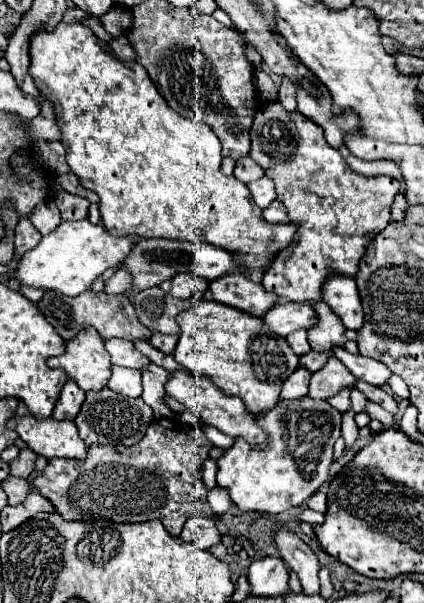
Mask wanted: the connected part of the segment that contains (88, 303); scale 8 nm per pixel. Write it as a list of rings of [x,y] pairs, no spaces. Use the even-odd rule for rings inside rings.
[[[53,290],[43,294],[43,300],[39,302],[41,314],[53,324],[57,334],[63,340],[73,340],[77,332],[81,332],[85,326],[93,326],[103,340],[109,338],[123,338],[123,340],[149,340],[151,330],[141,326],[141,322],[135,316],[135,308],[129,298],[123,294],[103,294],[103,292],[85,292],[77,298],[65,298],[65,294],[53,294]]]

